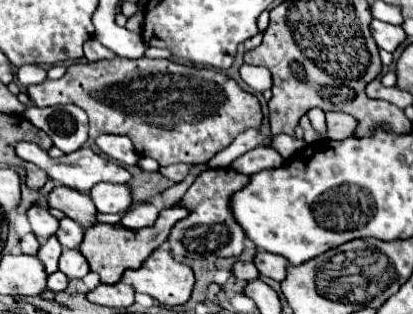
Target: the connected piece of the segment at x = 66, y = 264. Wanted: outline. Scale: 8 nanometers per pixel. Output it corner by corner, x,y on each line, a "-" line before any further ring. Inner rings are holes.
71,249
63,251
59,259
59,271
63,271
69,279
83,279
89,273
89,265
87,259
81,255
81,251

